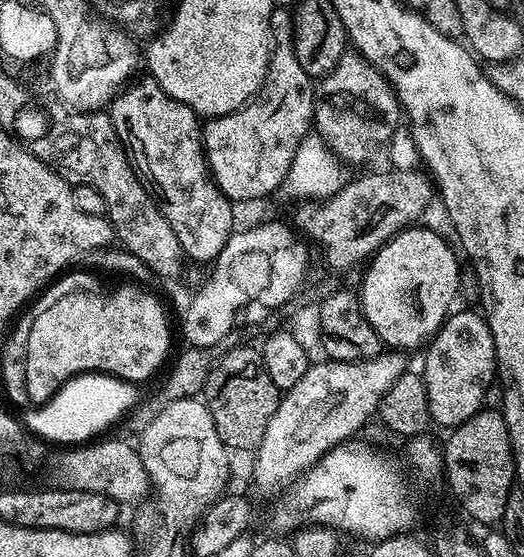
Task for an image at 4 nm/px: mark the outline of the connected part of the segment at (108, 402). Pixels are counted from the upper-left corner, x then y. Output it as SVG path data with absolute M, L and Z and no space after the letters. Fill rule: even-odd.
M85 373L72 377L54 393L44 405L26 410L25 425L36 438L47 441L64 441L71 447L98 438L110 425L124 420L140 404L141 397L134 384L119 377L107 377L101 373ZM104 381L104 385L102 385ZM47 440L47 441L46 441Z

